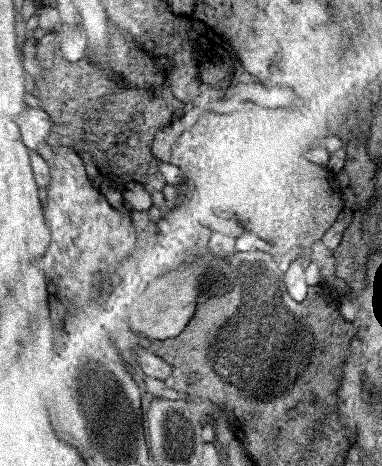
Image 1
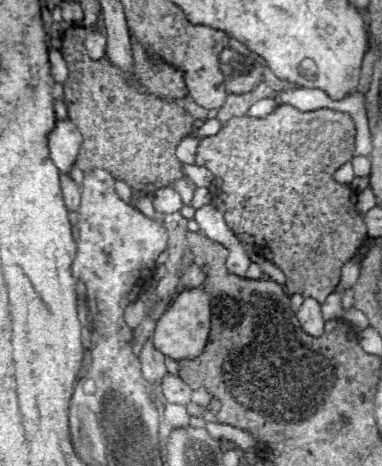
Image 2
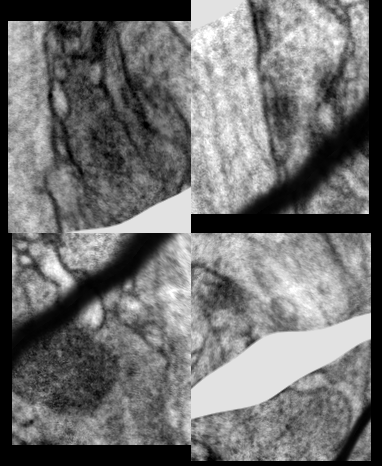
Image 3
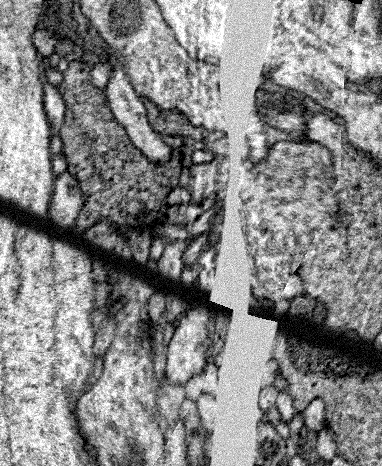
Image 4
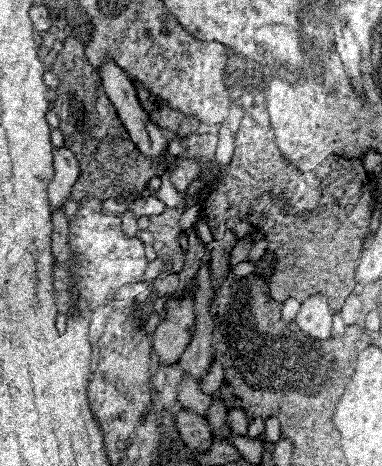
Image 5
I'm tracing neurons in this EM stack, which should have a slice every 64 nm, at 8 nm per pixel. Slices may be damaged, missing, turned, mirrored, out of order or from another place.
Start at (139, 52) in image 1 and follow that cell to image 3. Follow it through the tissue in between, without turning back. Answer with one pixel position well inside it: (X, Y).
(166, 121)

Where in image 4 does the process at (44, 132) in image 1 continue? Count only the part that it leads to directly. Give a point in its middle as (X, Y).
(66, 203)

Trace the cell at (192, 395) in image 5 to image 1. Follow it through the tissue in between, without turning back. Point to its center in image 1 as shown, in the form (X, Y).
(155, 367)

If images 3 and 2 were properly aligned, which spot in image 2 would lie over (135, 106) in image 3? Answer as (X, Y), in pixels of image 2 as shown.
(140, 78)

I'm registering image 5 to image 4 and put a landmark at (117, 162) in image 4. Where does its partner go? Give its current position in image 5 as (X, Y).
(109, 141)

